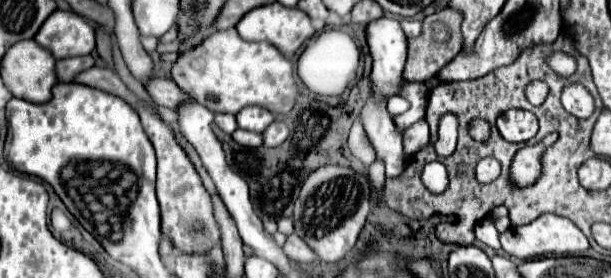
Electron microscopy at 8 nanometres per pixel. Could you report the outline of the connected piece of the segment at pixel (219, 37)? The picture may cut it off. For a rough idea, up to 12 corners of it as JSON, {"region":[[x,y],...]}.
{"region":[[235,28],[179,52],[171,76],[211,112],[285,116],[293,64]]}

